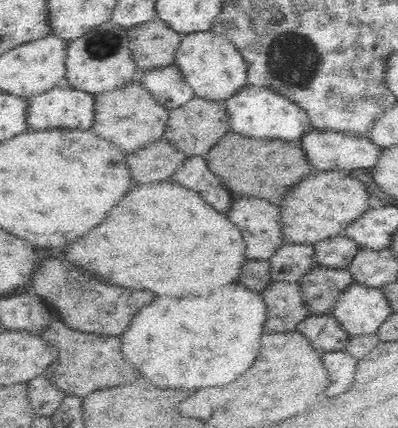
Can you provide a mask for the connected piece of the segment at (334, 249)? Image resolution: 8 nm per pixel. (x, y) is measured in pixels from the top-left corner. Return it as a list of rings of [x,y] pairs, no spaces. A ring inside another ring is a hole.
[[[344,234],[316,241],[312,246],[314,247],[313,261],[315,266],[335,269],[345,268],[361,249],[359,245]]]

